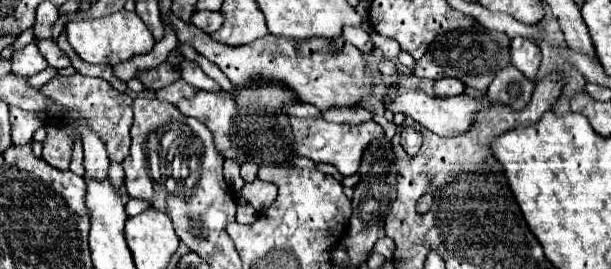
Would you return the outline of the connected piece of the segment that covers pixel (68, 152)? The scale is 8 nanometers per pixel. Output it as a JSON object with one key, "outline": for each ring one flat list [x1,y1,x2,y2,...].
{"outline":[[40,111,36,115,44,121,44,127,48,131,46,139,42,141,42,159,54,169,66,171,72,161,72,141,80,139,76,125,72,121,66,121,66,115,50,117,48,111]]}

